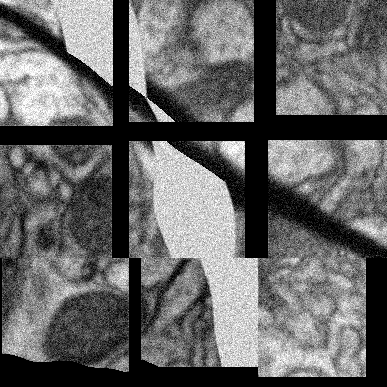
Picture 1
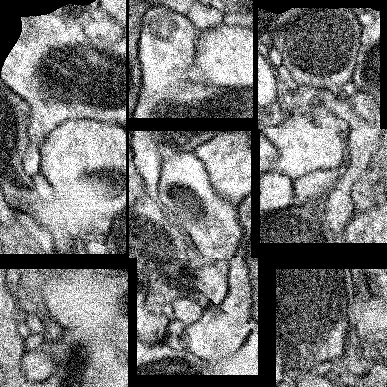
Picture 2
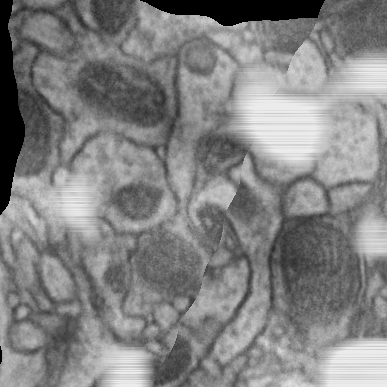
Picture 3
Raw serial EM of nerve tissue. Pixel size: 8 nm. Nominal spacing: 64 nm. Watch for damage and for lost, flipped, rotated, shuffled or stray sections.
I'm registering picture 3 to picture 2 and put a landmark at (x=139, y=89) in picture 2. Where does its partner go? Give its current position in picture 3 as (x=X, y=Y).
(x=174, y=119)

